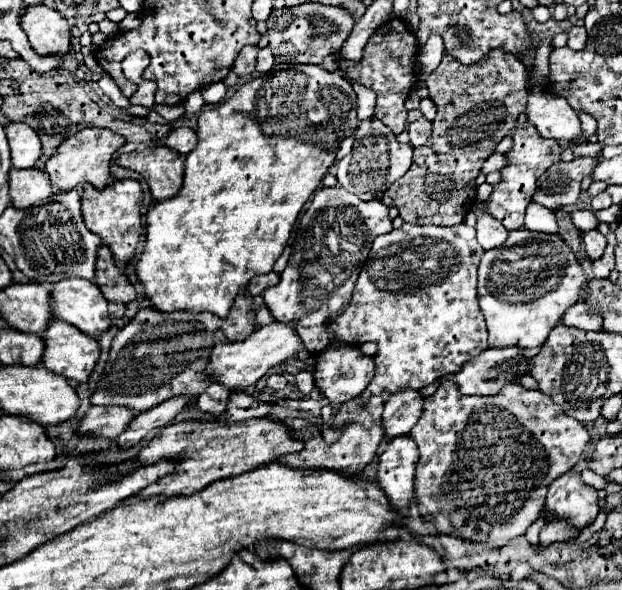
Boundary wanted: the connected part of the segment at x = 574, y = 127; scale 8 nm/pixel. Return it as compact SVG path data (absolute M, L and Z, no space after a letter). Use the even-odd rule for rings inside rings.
M551 93L529 95L525 115L545 139L559 141L581 135L581 121L563 97L555 97Z

